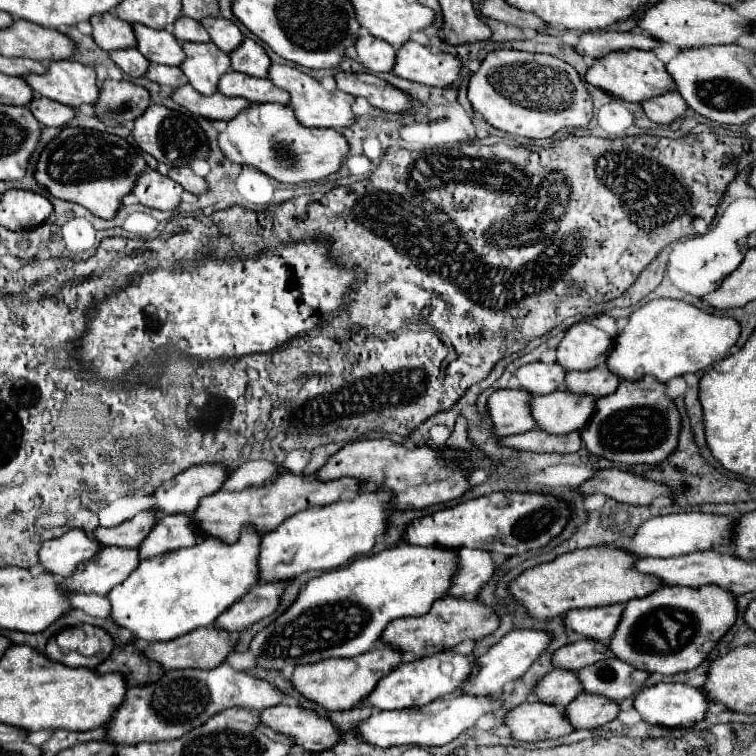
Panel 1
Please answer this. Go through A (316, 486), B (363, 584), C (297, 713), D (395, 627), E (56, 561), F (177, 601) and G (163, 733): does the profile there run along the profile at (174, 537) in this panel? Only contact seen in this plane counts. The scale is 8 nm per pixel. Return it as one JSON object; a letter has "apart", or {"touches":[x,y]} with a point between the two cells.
{"A":{"touches":[196,524]},"B":"apart","C":"apart","D":"apart","E":"apart","F":{"touches":[172,550]},"G":"apart"}

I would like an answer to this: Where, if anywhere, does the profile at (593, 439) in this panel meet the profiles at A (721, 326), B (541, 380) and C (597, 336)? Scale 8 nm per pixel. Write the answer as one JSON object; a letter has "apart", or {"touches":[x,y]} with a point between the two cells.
{"A":{"touches":[643,376]},"B":"apart","C":"apart"}

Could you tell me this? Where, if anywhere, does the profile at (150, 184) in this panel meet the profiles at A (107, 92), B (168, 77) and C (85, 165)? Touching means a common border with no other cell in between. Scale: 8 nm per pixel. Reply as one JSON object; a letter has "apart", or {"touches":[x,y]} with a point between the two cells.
{"A":"apart","B":"apart","C":{"touches":[137,178]}}

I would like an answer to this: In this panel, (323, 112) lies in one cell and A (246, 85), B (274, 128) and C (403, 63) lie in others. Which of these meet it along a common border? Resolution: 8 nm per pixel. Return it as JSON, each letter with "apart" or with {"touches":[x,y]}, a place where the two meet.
{"A":{"touches":[280,88]},"B":{"touches":[310,127]},"C":"apart"}

